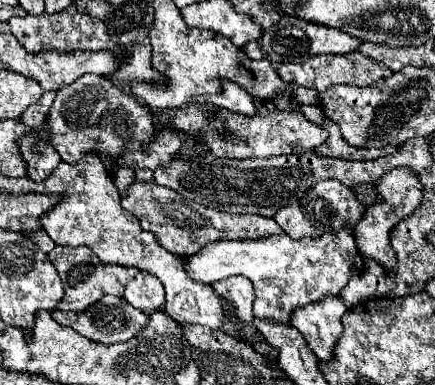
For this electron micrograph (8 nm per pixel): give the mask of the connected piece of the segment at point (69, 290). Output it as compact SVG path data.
M56 245L48 253L50 263L56 267L62 285L64 285L64 297L56 305L58 309L64 311L84 311L104 295L116 295L124 297L124 287L130 279L136 277L138 269L136 267L124 267L124 265L114 265L114 263L102 263L88 247L62 247Z

